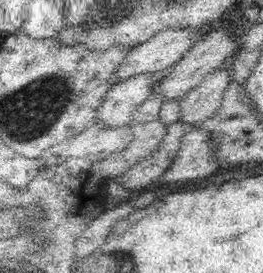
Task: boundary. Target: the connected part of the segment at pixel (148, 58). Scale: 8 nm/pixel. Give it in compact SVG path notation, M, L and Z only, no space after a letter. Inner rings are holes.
M183 28L183 30L161 30L153 34L148 42L133 47L114 72L114 80L120 83L137 74L166 72L179 62L209 28Z

